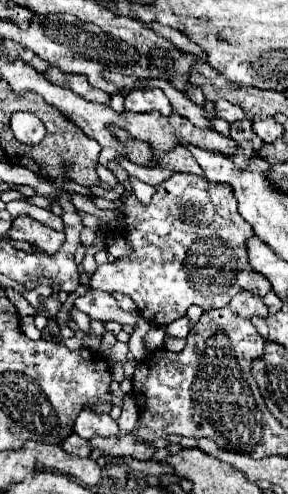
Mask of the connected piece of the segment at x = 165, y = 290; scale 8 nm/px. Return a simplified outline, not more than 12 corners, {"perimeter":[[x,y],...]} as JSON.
{"perimeter":[[173,174],[113,212],[133,252],[89,288],[167,326],[271,292],[231,186]]}

